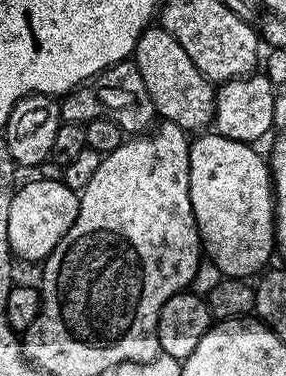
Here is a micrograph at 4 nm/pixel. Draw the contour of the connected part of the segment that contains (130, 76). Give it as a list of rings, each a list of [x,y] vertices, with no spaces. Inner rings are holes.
[[[133,61],[117,63],[102,71],[76,91],[61,96],[63,123],[87,124],[92,119],[110,119],[126,133],[146,133],[156,119],[154,102],[150,100],[144,77]],[[151,122],[151,123],[150,123]]]

